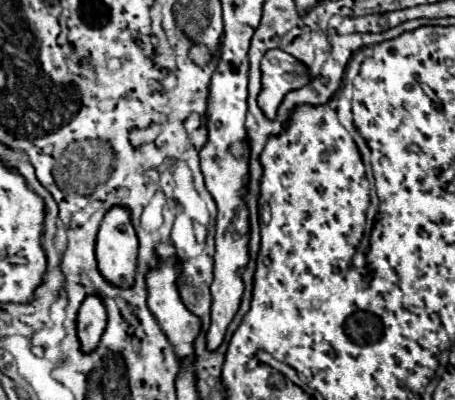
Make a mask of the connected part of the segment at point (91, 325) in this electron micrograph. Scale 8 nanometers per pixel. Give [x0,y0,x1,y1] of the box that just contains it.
[76,296,106,354]

